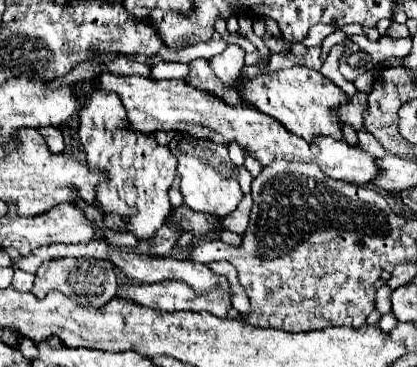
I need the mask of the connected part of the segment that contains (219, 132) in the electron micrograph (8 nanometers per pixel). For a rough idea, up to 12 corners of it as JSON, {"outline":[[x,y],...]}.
{"outline":[[122,78],[132,128],[240,144],[262,166],[314,162],[366,184],[374,158],[330,136],[298,138],[250,106],[228,106],[182,80]]}

